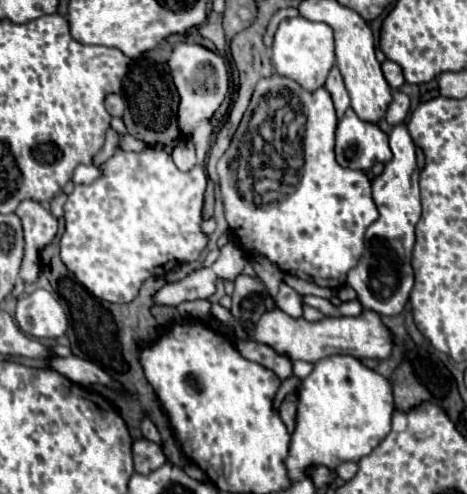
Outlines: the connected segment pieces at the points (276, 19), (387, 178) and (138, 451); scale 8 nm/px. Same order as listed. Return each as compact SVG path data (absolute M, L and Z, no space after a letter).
M281 9L281 11L277 11L277 13L271 17L269 27L267 27L267 31L265 31L265 45L267 45L267 47L271 47L271 43L273 43L273 35L275 35L275 31L277 31L277 25L279 25L285 17L293 17L293 15L295 15L295 9Z
M395 125L389 133L393 159L371 183L373 201L379 209L379 219L365 233L365 253L359 263L347 273L347 285L357 293L357 301L365 311L379 315L399 315L413 289L411 249L415 243L415 223L421 217L419 199L419 169L415 161L415 145L405 125Z
M135 439L133 441L133 465L137 473L151 473L165 463L165 455L161 445L149 439Z

